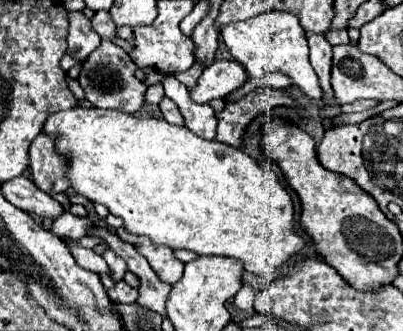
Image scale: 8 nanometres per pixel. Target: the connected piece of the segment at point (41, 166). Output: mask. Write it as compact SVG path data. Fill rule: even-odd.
M39 133L33 139L29 157L33 181L41 191L53 195L65 193L69 189L69 181L65 181L65 161L61 161L61 157L53 153L53 141L49 141L45 133Z

